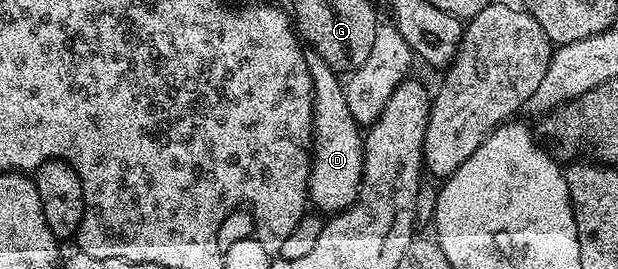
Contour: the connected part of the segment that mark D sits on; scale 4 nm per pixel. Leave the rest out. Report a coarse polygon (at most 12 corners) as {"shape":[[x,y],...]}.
{"shape":[[306,49],[313,84],[309,199],[326,214],[360,190],[364,137],[338,73]]}

